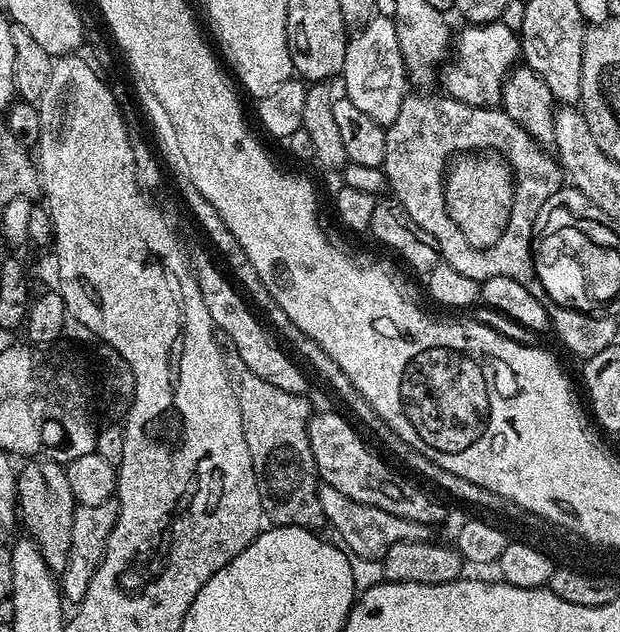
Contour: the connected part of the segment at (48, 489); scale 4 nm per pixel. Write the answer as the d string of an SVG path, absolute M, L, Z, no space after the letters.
M30 458L18 470L17 494L19 515L29 537L40 548L51 571L60 574L67 566L71 550L72 525L77 502L72 496L65 467L51 458Z

